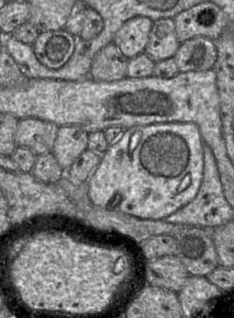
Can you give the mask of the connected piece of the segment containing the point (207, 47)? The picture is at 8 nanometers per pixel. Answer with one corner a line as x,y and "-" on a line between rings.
194,37
182,42
174,55
179,72
206,71
217,59
215,40

